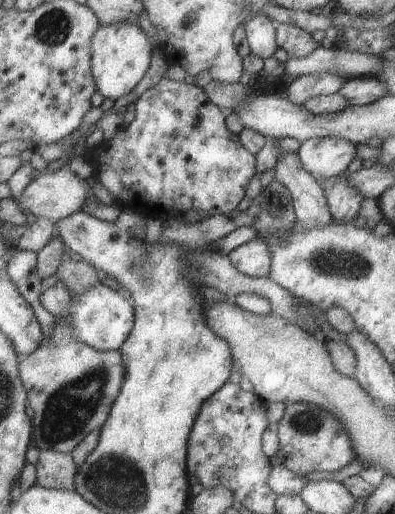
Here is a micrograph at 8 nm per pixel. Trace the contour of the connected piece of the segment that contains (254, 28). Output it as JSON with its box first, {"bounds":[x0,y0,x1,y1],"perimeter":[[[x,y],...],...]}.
{"bounds":[245,16,277,57],"perimeter":[[[256,16],[245,23],[247,43],[253,55],[271,57],[277,50],[275,22],[267,16]]]}

